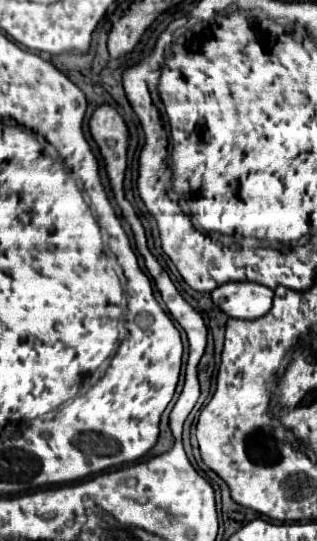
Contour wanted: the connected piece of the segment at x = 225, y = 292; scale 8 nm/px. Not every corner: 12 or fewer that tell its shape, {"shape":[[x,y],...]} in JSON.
{"shape":[[226,282],[212,302],[234,318],[254,320],[272,308],[274,290]]}

